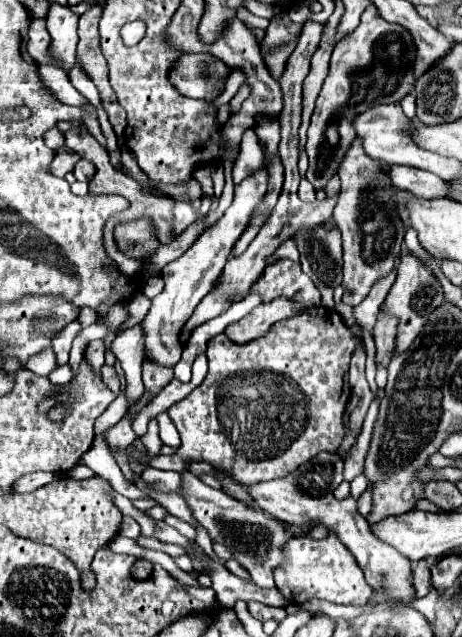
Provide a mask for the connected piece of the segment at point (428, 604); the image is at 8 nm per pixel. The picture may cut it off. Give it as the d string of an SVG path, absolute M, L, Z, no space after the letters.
M430 587L430 593L428 593L426 597L422 597L422 599L416 599L414 607L416 607L428 621L432 621L432 619L434 619L434 609L436 609L436 603L438 603L440 595L442 595L442 593L440 593L436 587Z

